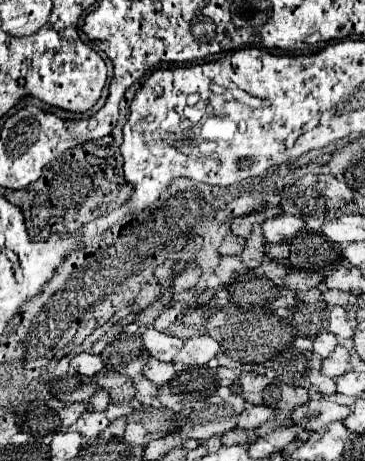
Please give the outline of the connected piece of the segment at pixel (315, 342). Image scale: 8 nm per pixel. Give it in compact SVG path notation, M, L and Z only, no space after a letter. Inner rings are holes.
M329 332L315 335L313 339L297 339L295 341L295 347L299 347L299 349L309 349L311 351L311 347L313 347L313 351L321 357L321 363L337 345L337 338Z

